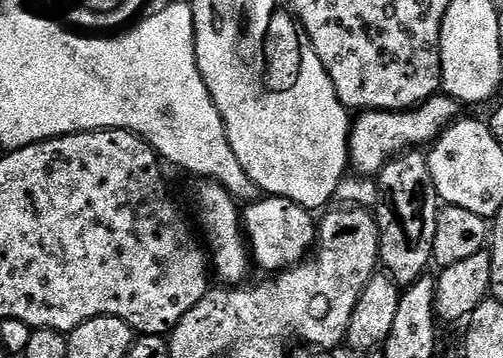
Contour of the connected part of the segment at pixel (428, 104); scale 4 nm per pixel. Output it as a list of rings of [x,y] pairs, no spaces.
[[[445,93],[433,95],[419,107],[408,111],[363,111],[353,120],[350,128],[350,163],[359,176],[377,177],[388,165],[404,151],[425,148],[433,145],[449,129],[451,123],[459,118],[460,107]]]

